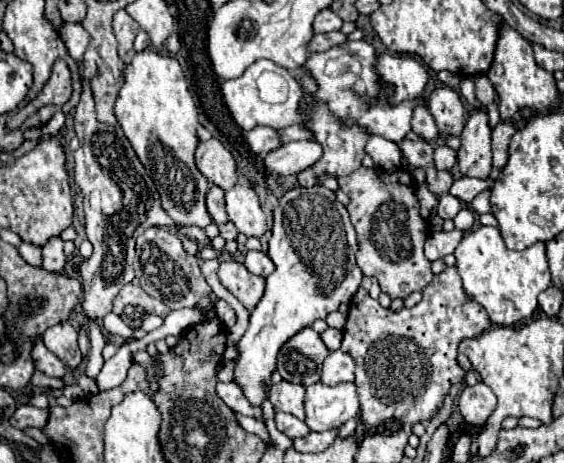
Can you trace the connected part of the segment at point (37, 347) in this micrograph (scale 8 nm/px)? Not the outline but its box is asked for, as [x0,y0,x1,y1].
[32,336,66,378]

